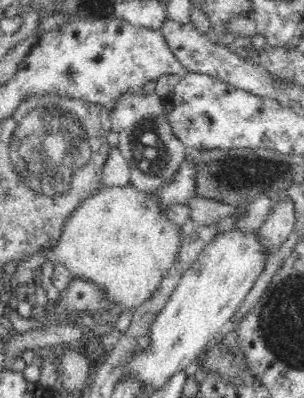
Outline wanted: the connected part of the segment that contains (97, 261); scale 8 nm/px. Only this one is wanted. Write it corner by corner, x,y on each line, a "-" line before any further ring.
131,184
100,187
85,198
66,221
60,242
54,247
55,262
64,265
75,277
93,282
111,303
123,310
136,310
157,292
165,274
175,266
183,242
179,233
181,227
161,213
153,198
152,193
137,190

